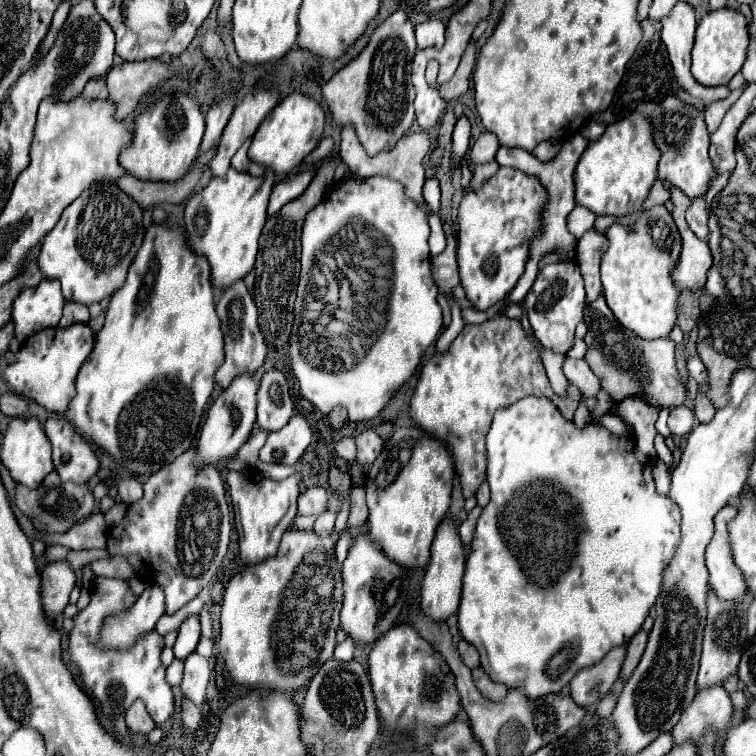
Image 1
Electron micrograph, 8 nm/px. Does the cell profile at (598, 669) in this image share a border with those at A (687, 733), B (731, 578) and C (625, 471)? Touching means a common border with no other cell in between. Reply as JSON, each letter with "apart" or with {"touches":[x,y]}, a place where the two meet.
{"A":"apart","B":"apart","C":{"touches":[596,662]}}

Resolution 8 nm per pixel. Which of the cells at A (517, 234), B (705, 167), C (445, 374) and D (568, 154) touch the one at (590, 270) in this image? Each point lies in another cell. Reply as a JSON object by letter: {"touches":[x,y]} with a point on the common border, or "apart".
{"A":"apart","B":"apart","C":"apart","D":{"touches":[575,250]}}

